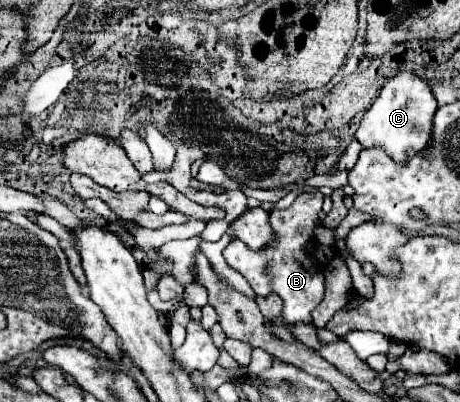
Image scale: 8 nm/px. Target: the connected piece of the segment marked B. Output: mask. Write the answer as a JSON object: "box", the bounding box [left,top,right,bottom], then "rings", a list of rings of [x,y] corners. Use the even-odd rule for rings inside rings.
{"box":[223,193,325,329],"rings":[[[303,193],[299,195],[287,209],[271,209],[269,211],[269,223],[273,229],[273,241],[259,251],[249,249],[243,241],[233,239],[225,249],[223,257],[225,261],[237,269],[253,287],[257,295],[269,295],[277,293],[283,301],[283,313],[281,317],[269,321],[275,329],[289,329],[297,323],[313,325],[313,309],[323,301],[325,293],[325,267],[309,253],[311,241],[317,241],[315,227],[319,223],[319,211],[323,207],[323,195],[321,193]],[[265,265],[269,265],[269,275],[265,273]]]}

